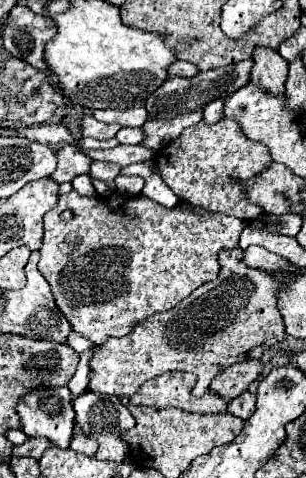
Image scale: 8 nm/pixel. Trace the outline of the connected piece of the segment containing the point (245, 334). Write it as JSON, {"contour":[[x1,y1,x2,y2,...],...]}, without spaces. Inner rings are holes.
{"contour":[[227,249,219,253,219,277,215,281,205,283,197,291,191,293,191,297,183,299,175,307,175,311,165,311,155,317,151,317,151,323,139,323,135,331,125,335,123,339,109,339,101,345,99,353,91,359,91,371,89,371,89,389,95,393,105,395,117,395,117,397,129,397,133,395,147,379,153,379,167,371,191,371,195,373,197,385,193,389,193,395,203,395,211,379,219,375,219,371,231,367,233,363,241,363,247,359,259,359,267,349,271,349,275,343,285,339,285,325,283,317,277,309,279,301,279,287,287,283,287,275,267,275,265,271,251,269,243,263,243,249]]}

